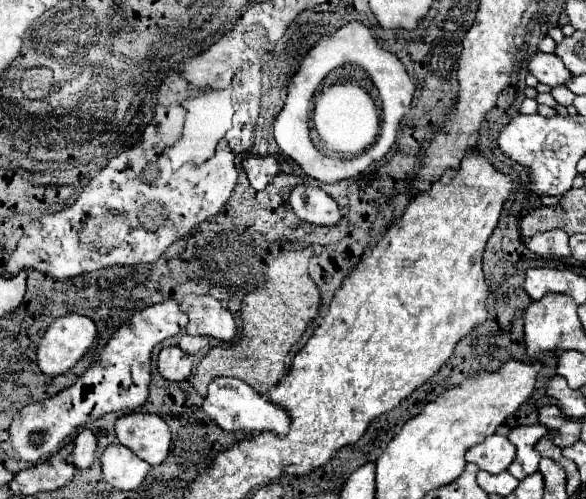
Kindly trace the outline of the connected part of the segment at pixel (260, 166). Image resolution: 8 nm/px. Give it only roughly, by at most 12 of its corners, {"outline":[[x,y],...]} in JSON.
{"outline":[[248,156],[242,168],[254,190],[280,172],[276,156]]}

